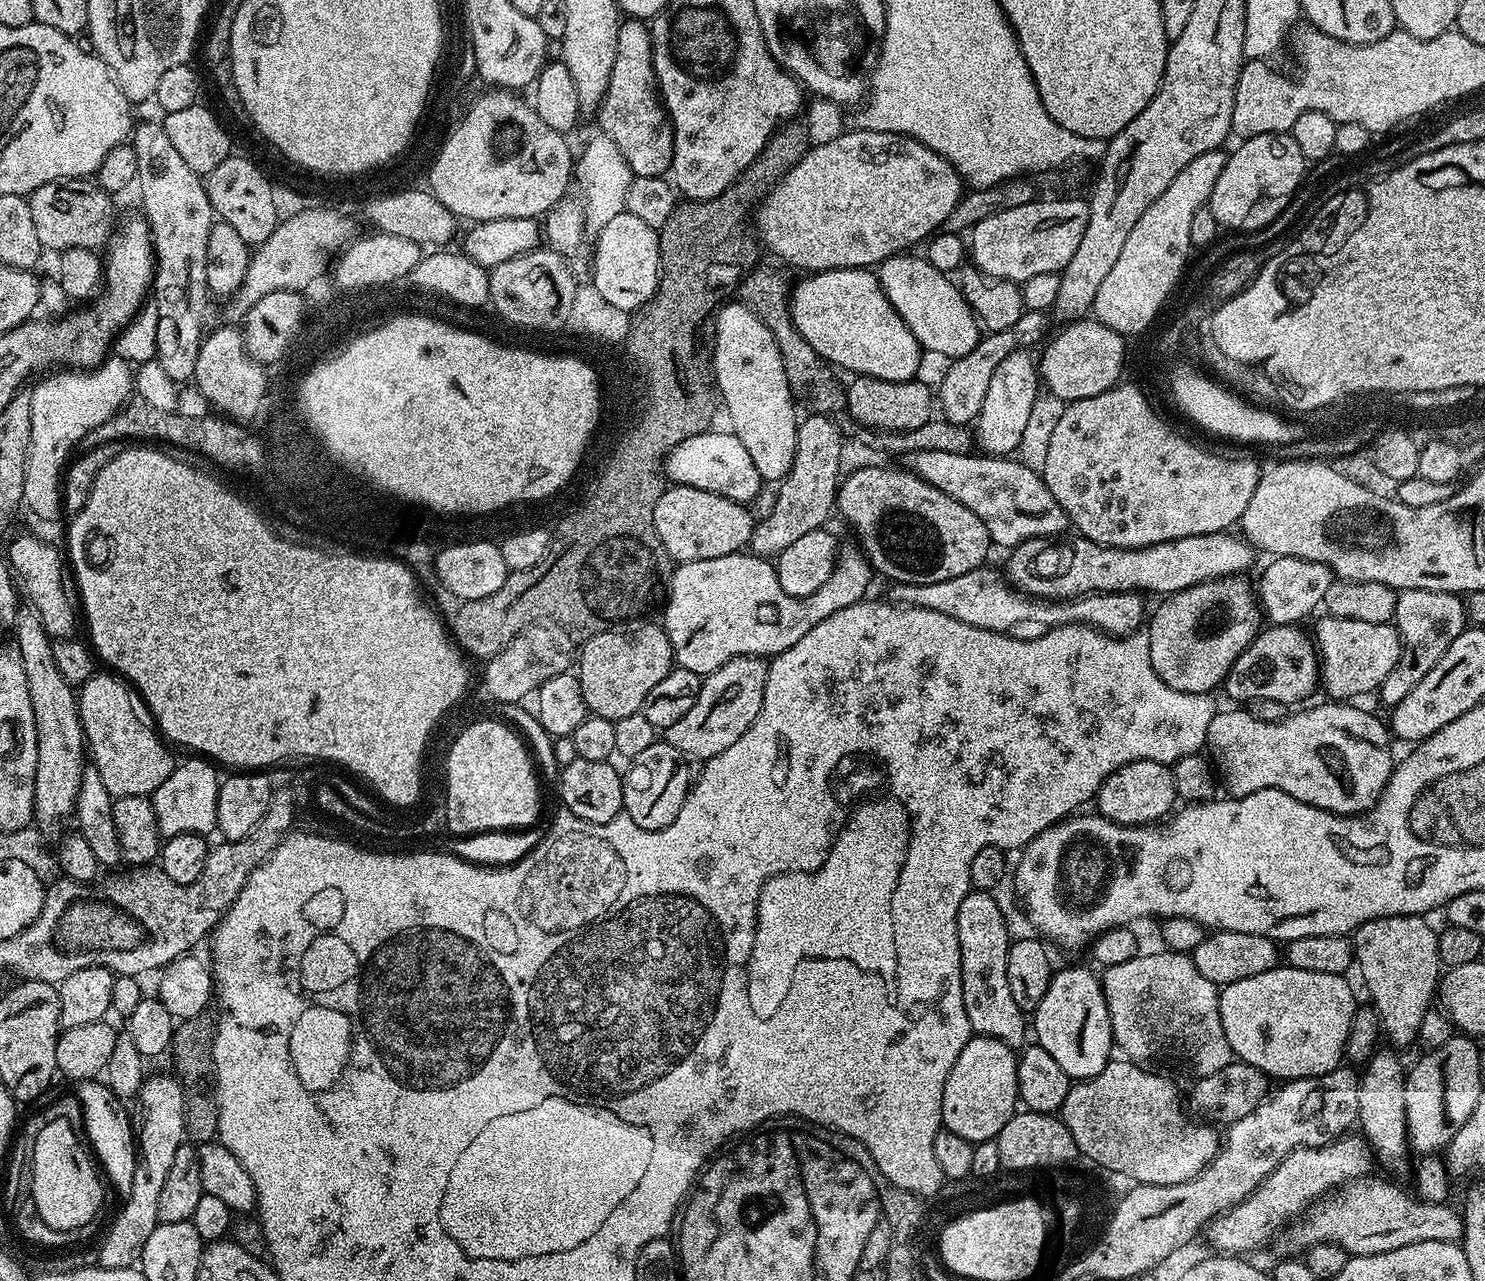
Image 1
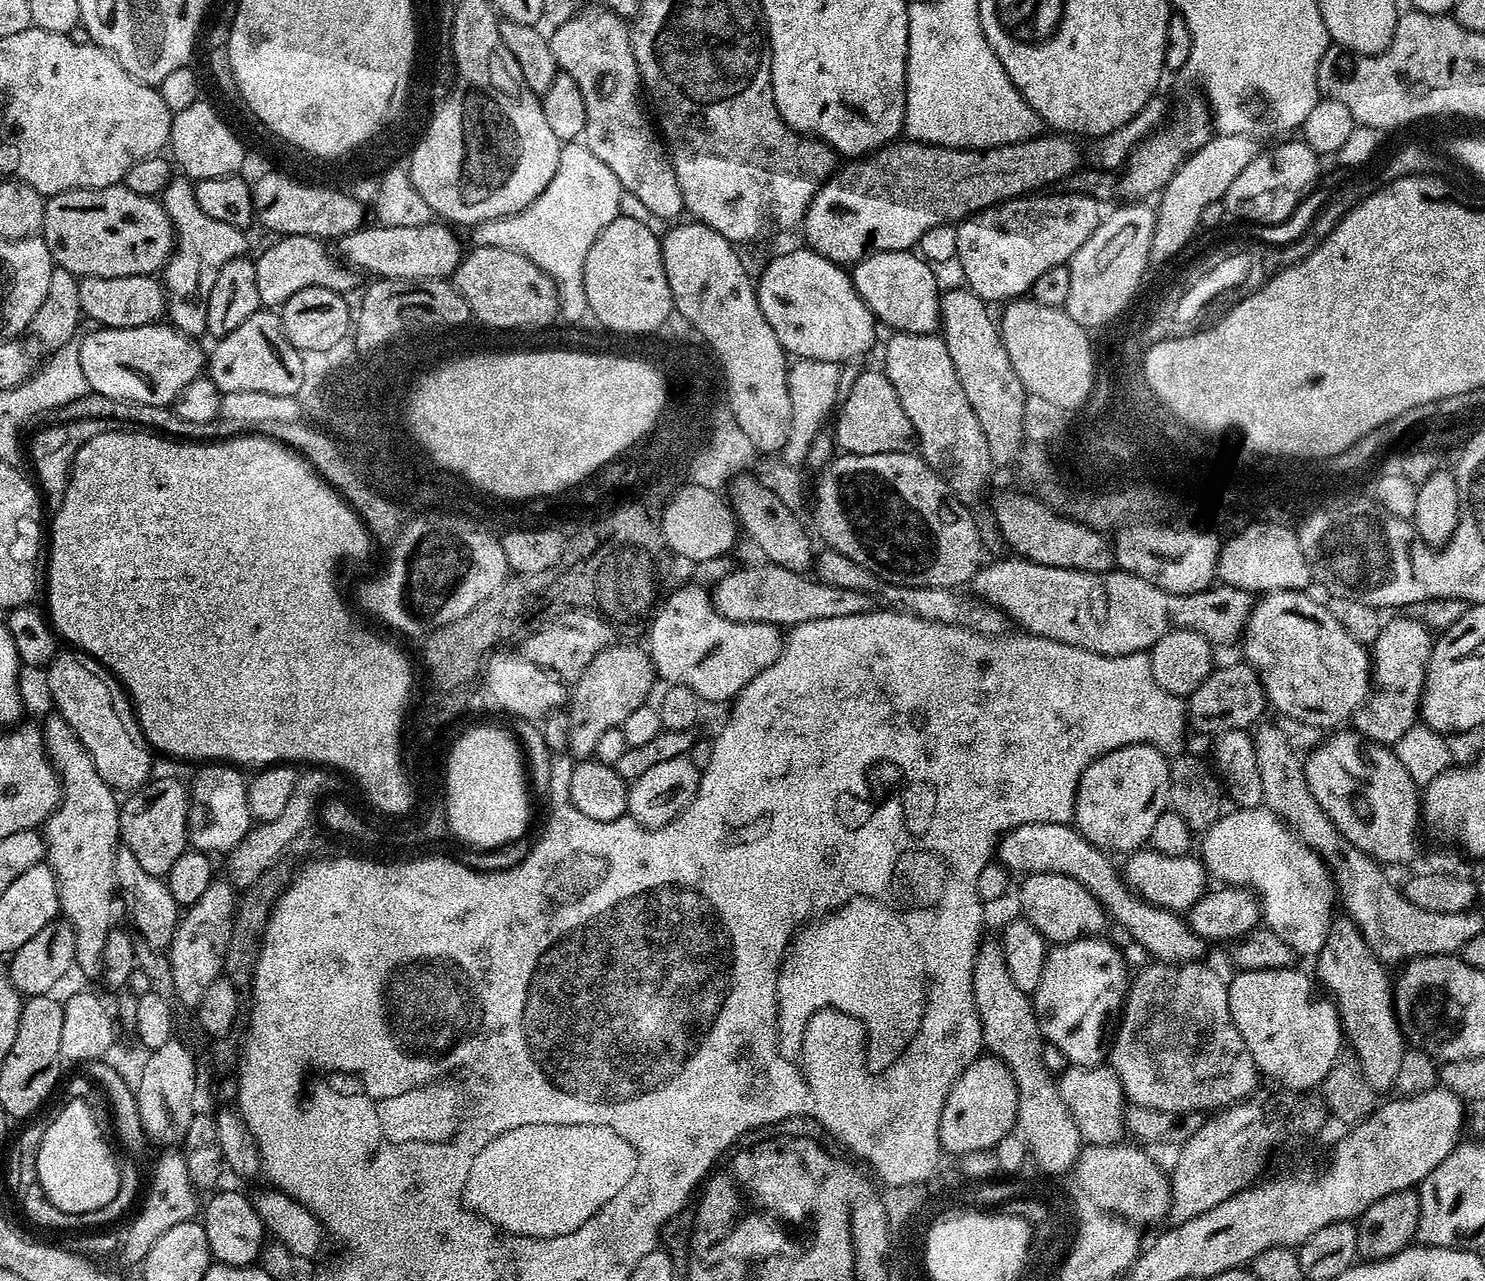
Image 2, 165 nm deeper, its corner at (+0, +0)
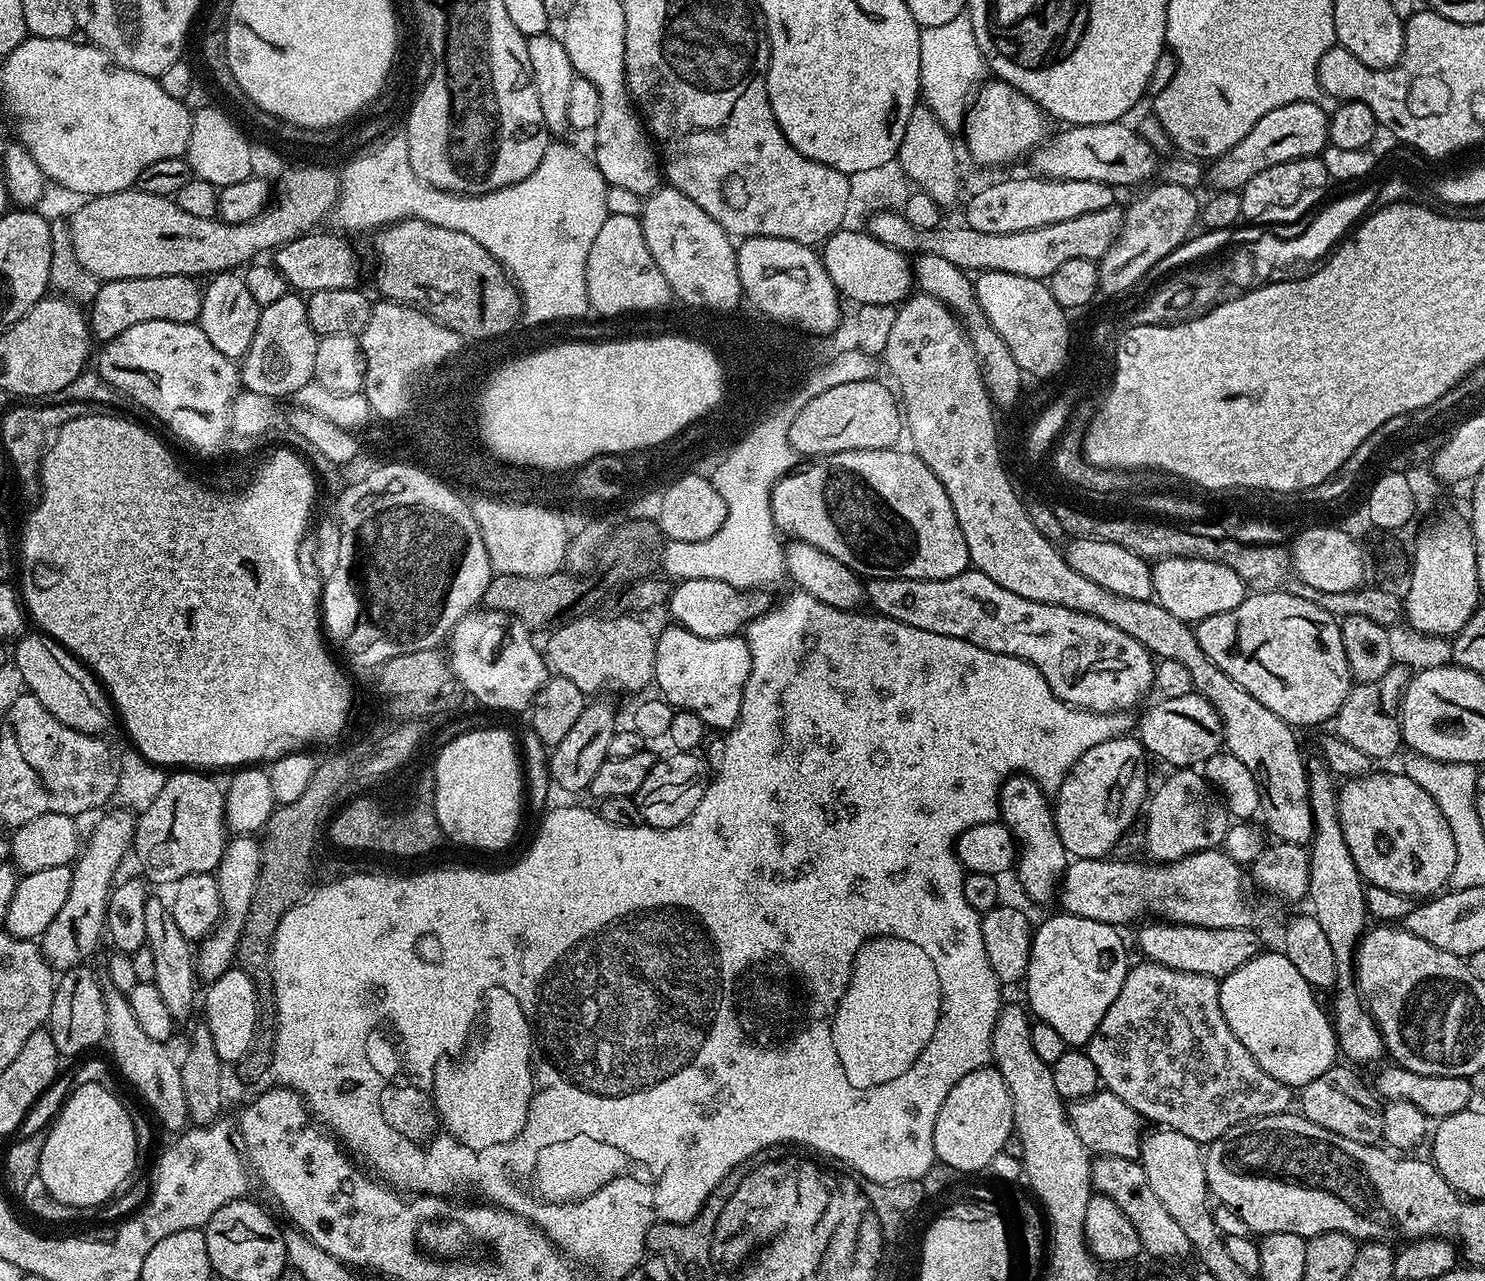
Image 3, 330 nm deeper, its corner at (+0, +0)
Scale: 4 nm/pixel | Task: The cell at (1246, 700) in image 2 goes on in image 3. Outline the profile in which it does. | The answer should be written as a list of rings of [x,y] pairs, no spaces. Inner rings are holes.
[[[1194,690],[1190,694],[1186,694],[1182,698],[1170,698],[1169,700],[1157,699],[1157,704],[1152,704],[1144,713],[1141,714],[1140,720],[1138,716],[1138,728],[1140,724],[1140,732],[1138,731],[1138,739],[1145,752],[1149,757],[1161,760],[1164,764],[1173,764],[1173,769],[1181,768],[1195,769],[1202,766],[1212,757],[1215,752],[1221,751],[1225,747],[1224,743],[1224,723],[1218,714],[1218,710],[1206,698],[1202,698]]]

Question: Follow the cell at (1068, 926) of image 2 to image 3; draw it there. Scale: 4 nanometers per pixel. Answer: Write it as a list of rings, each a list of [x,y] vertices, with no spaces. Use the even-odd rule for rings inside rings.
[[[1023,774],[1009,776],[1000,787],[999,819],[1016,836],[1018,859],[1014,865],[1020,888],[1036,904],[1048,904],[1057,899],[1064,871],[1070,857],[1056,829],[1056,817],[1049,793],[1039,782]]]

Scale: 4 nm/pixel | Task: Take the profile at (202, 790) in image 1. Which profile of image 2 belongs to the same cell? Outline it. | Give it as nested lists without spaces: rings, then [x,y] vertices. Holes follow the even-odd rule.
[[[212,762],[196,776],[196,785],[190,788],[190,803],[188,805],[188,843],[195,851],[209,854],[228,853],[231,848],[238,846],[242,838],[246,838],[248,829],[253,827],[252,811],[248,806],[248,786],[245,777],[240,777],[241,769],[229,766],[224,762]]]

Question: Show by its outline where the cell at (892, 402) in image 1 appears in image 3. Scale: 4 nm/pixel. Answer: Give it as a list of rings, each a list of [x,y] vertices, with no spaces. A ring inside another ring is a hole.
[[[878,381],[842,382],[842,386],[830,386],[830,390],[822,390],[822,394],[806,401],[790,422],[788,437],[793,450],[801,457],[823,458],[850,450],[897,447],[901,443],[900,432],[902,436],[906,428],[902,408],[897,393]]]

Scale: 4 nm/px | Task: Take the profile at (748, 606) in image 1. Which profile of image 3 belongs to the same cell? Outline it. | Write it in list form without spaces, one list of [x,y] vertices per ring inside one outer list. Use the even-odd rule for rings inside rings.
[[[671,626],[656,636],[656,678],[655,687],[660,687],[659,695],[672,705],[673,709],[690,714],[698,714],[709,729],[724,728],[731,730],[740,716],[740,707],[744,697],[744,687],[750,678],[752,655],[747,639],[743,635],[723,636],[722,638],[698,638],[690,630]]]

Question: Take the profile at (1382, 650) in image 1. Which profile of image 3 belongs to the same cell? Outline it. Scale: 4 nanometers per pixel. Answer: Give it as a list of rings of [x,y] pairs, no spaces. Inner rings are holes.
[[[1290,590],[1252,592],[1245,595],[1244,601],[1233,612],[1207,616],[1204,620],[1199,621],[1194,628],[1198,644],[1202,646],[1202,650],[1206,650],[1210,662],[1214,662],[1214,666],[1218,666],[1218,670],[1230,674],[1230,678],[1234,678],[1234,682],[1238,682],[1238,686],[1242,686],[1242,690],[1254,694],[1254,698],[1258,698],[1258,702],[1262,702],[1262,706],[1266,706],[1266,710],[1274,710],[1274,714],[1278,714],[1278,718],[1282,718],[1287,724],[1293,726],[1299,726],[1299,724],[1324,724],[1327,720],[1329,723],[1335,717],[1337,710],[1344,705],[1346,698],[1352,693],[1354,687],[1352,671],[1346,660],[1346,650],[1342,646],[1341,621],[1328,613],[1322,606],[1316,604],[1316,602],[1307,600],[1295,591],[1288,591]]]

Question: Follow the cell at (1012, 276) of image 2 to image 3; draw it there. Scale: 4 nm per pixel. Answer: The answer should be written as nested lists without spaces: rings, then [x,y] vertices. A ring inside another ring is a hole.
[[[1031,174],[1025,176],[1025,180],[1000,180],[974,193],[964,212],[968,219],[965,220],[967,227],[986,234],[1006,234],[1054,222],[1066,222],[1066,218],[1078,218],[1078,214],[1106,210],[1117,203],[1117,189],[1111,184],[1085,180],[1041,180]]]

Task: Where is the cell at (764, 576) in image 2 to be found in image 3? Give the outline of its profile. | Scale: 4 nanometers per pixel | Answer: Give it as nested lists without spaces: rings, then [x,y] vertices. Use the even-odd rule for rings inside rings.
[[[704,577],[682,580],[673,587],[666,610],[679,627],[690,630],[690,634],[698,634],[698,638],[735,636],[757,616],[768,611],[770,601],[766,593],[764,590],[735,588],[726,582]]]

